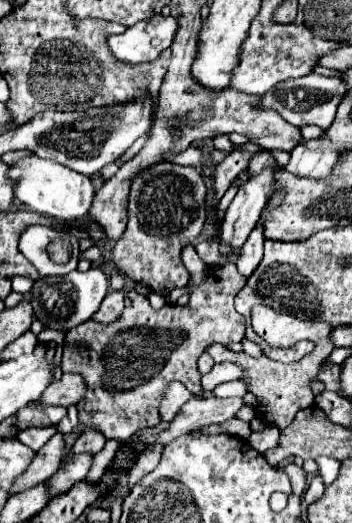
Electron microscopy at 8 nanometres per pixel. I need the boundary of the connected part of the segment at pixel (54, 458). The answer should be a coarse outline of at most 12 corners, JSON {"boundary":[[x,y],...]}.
{"boundary":[[54,434],[20,482],[20,492],[56,474],[64,434]]}

